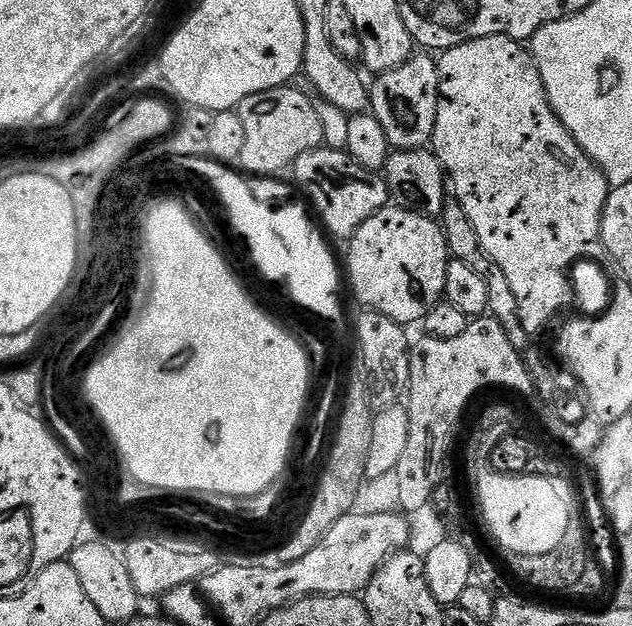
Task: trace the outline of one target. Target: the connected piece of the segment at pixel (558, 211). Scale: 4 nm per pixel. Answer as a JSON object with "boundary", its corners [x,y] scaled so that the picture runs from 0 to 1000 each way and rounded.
{"boundary":[[[767,58],[761,64],[742,64],[728,73],[718,73],[715,80],[699,81],[693,88],[691,104],[695,107],[695,165],[691,166],[691,192],[688,193],[688,209],[682,219],[680,232],[685,235],[685,244],[695,251],[695,259],[701,265],[703,280],[710,286],[712,302],[717,305],[718,321],[729,326],[729,332],[736,332],[736,345],[742,345],[742,358],[748,358],[748,371],[755,371],[755,383],[761,383],[761,396],[780,415],[780,422],[786,422],[786,428],[793,428],[793,435],[799,435],[799,441],[805,447],[805,460],[812,460],[812,473],[818,473],[823,497],[847,495],[845,498],[858,498],[884,489],[884,482],[897,482],[897,462],[905,454],[891,450],[891,425],[897,425],[897,419],[903,419],[903,412],[913,409],[932,409],[935,399],[941,399],[945,388],[951,385],[948,372],[951,371],[951,343],[957,332],[957,319],[964,308],[964,292],[960,283],[954,280],[953,272],[935,257],[935,251],[922,241],[913,230],[913,224],[907,224],[907,217],[894,204],[894,198],[888,198],[888,192],[872,177],[872,169],[866,165],[866,149],[859,139],[856,128],[856,115],[850,109],[847,94],[840,91],[839,78],[829,69],[813,67],[812,62],[793,58]]]}

